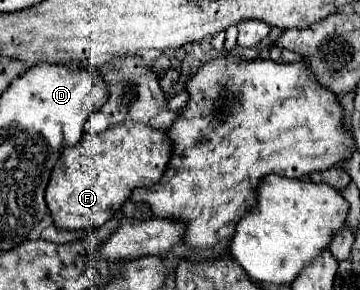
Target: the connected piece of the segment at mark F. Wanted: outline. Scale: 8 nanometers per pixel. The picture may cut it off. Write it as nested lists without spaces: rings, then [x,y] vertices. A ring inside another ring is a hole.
[[[122,122],[100,134],[84,134],[76,146],[64,148],[46,186],[46,206],[60,230],[100,228],[118,214],[134,188],[156,184],[172,154],[164,132],[138,122]]]

